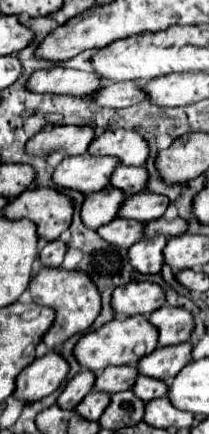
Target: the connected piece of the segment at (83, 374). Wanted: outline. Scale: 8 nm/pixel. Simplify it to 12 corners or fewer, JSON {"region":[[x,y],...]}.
{"region":[[79,371],[57,397],[61,409],[75,405],[93,389],[95,375]]}

